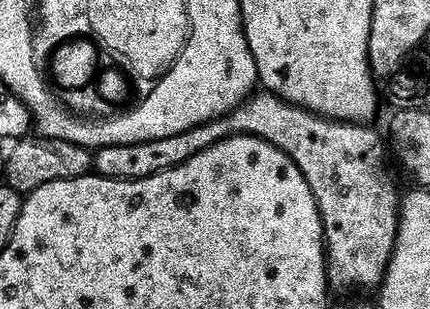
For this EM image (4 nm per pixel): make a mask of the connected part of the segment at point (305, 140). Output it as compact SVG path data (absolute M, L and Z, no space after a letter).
M266 89L259 92L253 92L238 103L229 114L223 114L221 118L210 120L206 124L198 124L194 128L190 128L186 132L178 132L178 136L162 136L162 140L146 140L142 144L110 144L109 146L101 146L94 154L94 170L95 173L102 175L104 178L113 178L114 180L134 180L135 178L145 178L146 176L154 176L158 172L162 172L166 168L174 168L178 164L182 164L186 160L190 160L190 156L194 156L198 152L202 152L206 148L210 148L210 144L214 144L223 138L230 138L233 134L253 134L262 140L266 140L270 144L274 144L282 152L286 152L286 156L290 156L290 160L294 160L294 164L302 172L302 176L306 180L306 184L310 184L312 195L316 201L316 207L320 213L322 220L322 228L324 229L324 257L326 259L326 273L328 275L328 285L333 291L336 290L356 290L359 286L379 287L384 281L384 273L388 267L388 261L392 255L394 248L394 240L396 239L396 229L398 228L398 220L400 219L400 199L401 195L396 194L396 186L392 183L392 178L388 175L388 166L384 163L384 146L386 150L386 142L380 139L380 134L376 130L371 130L368 124L353 124L350 122L338 122L334 118L323 118L320 114L313 114L311 110L302 110L298 106L293 106L290 102L283 102L276 94L271 94Z

